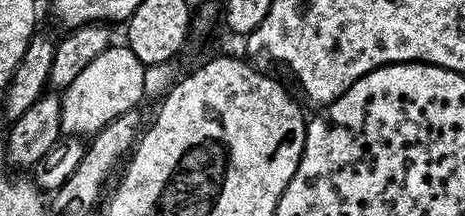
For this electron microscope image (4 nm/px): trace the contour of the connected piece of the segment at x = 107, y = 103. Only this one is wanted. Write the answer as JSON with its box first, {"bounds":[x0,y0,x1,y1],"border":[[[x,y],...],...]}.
{"bounds":[61,44,145,137],"border":[[[113,44],[92,59],[84,70],[63,90],[61,96],[61,129],[65,136],[90,137],[118,118],[120,114],[137,108],[145,98],[145,64],[132,53],[130,47]]]}

